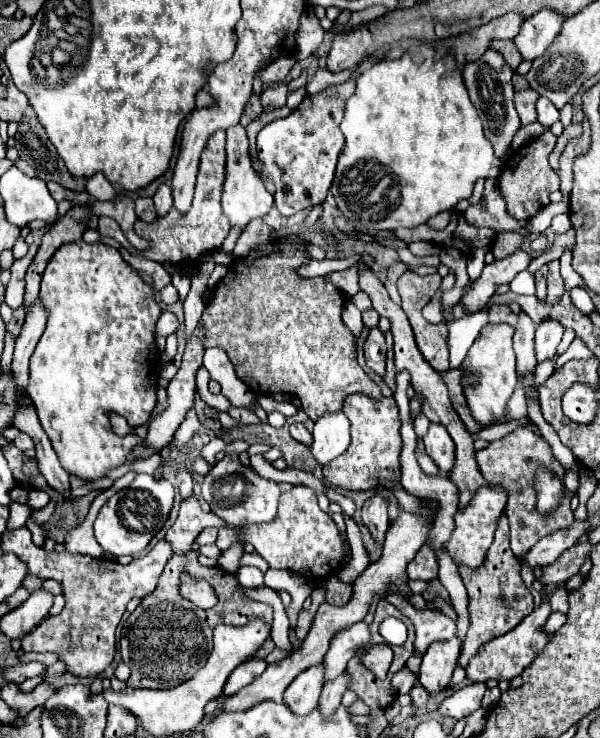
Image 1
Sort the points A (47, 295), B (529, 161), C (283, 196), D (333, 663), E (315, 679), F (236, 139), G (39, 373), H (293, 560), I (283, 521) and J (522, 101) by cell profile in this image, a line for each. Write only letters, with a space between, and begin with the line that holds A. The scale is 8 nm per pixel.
A G
B
C
D
E
F
H I
J

